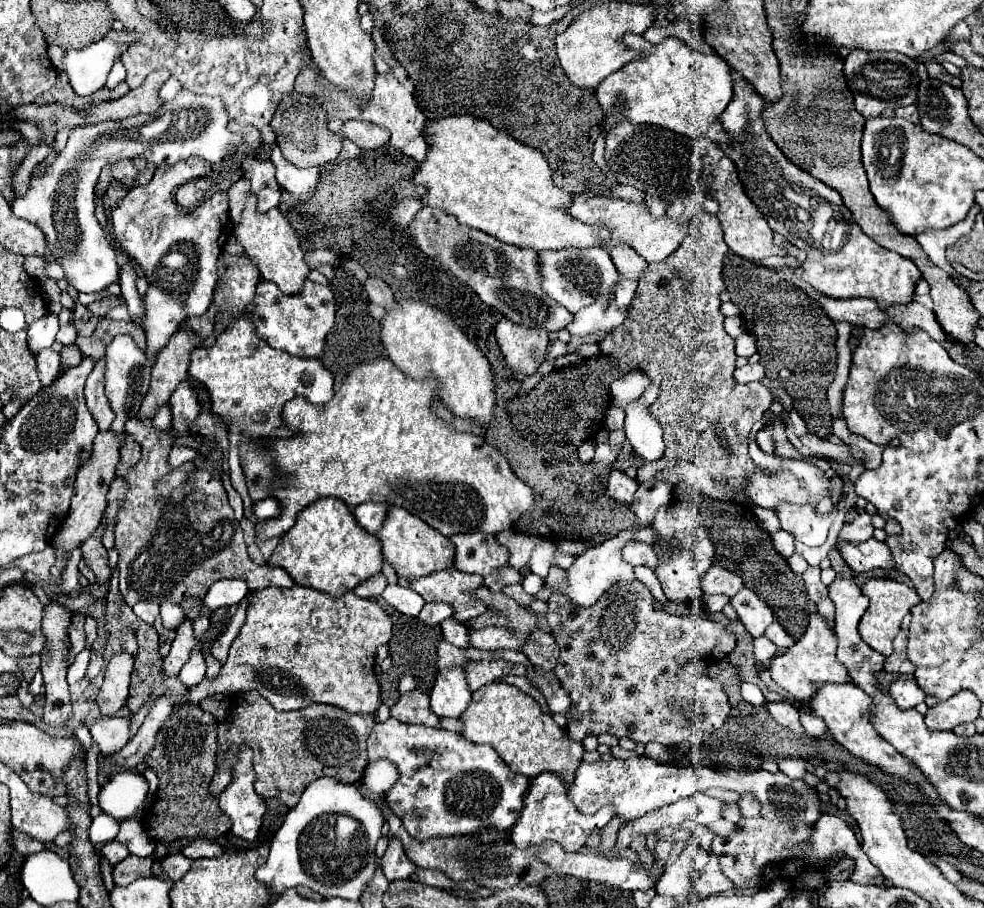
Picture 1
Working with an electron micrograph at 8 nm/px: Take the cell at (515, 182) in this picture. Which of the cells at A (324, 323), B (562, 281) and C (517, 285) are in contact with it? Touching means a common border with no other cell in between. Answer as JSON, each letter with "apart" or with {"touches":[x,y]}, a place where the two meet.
{"A":"apart","B":{"touches":[568,247]},"C":{"touches":[480,229]}}

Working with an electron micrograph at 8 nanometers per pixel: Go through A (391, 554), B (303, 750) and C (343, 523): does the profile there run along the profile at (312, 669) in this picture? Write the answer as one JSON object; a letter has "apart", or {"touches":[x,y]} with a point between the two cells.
{"A":"apart","B":{"touches":[302,707]},"C":{"touches":[321,590]}}

